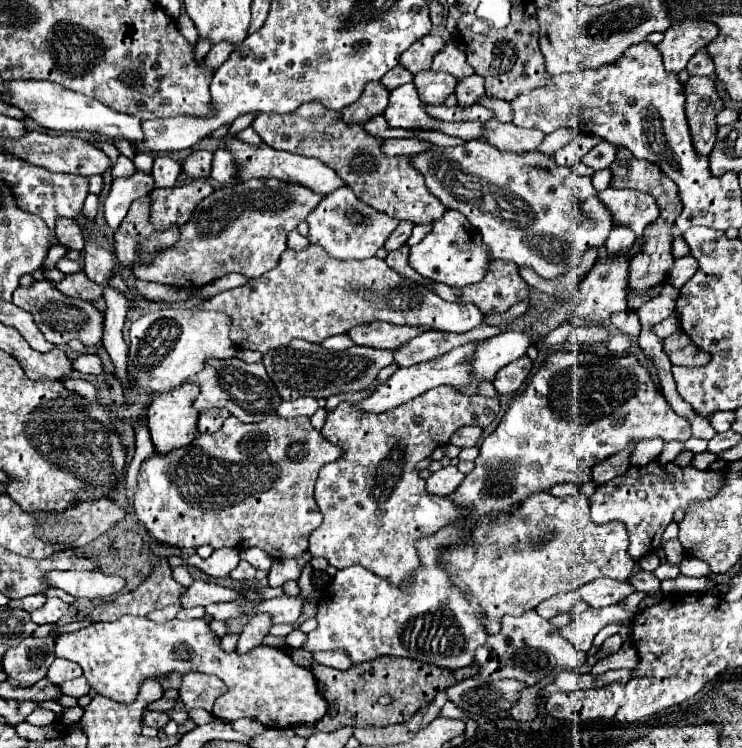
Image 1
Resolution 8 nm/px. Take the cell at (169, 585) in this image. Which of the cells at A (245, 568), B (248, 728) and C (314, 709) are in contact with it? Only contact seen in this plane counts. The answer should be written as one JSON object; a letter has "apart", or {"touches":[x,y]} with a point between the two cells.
{"A":"apart","B":"apart","C":{"touches":[119,617]}}

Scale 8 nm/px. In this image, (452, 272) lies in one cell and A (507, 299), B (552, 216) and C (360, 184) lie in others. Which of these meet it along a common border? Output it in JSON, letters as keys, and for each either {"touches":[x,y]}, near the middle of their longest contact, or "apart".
{"A":{"touches":[465,285]},"B":{"touches":[475,228]},"C":{"touches":[441,217]}}

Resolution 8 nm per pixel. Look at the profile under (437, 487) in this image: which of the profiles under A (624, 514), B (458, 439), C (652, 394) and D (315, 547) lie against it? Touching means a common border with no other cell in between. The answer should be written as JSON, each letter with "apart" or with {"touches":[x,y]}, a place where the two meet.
{"A":"apart","B":"apart","C":{"touches":[458,486]},"D":{"touches":[433,493]}}

